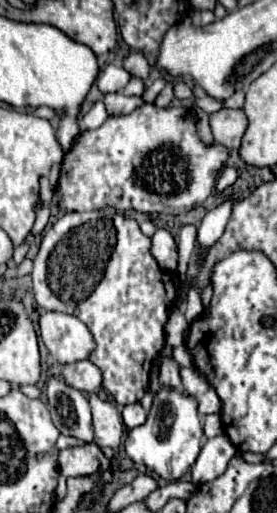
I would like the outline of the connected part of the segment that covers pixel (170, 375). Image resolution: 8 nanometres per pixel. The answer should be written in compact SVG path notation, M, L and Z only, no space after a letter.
M161 355L159 377L163 379L163 383L171 383L171 387L181 387L179 365L177 365L177 361L175 361L173 357L165 357L165 355Z

